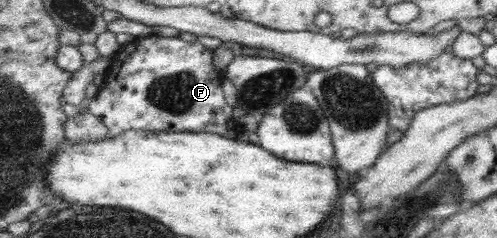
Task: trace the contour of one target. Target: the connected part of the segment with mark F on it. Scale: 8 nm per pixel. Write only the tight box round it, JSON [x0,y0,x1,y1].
[83,33,238,139]

